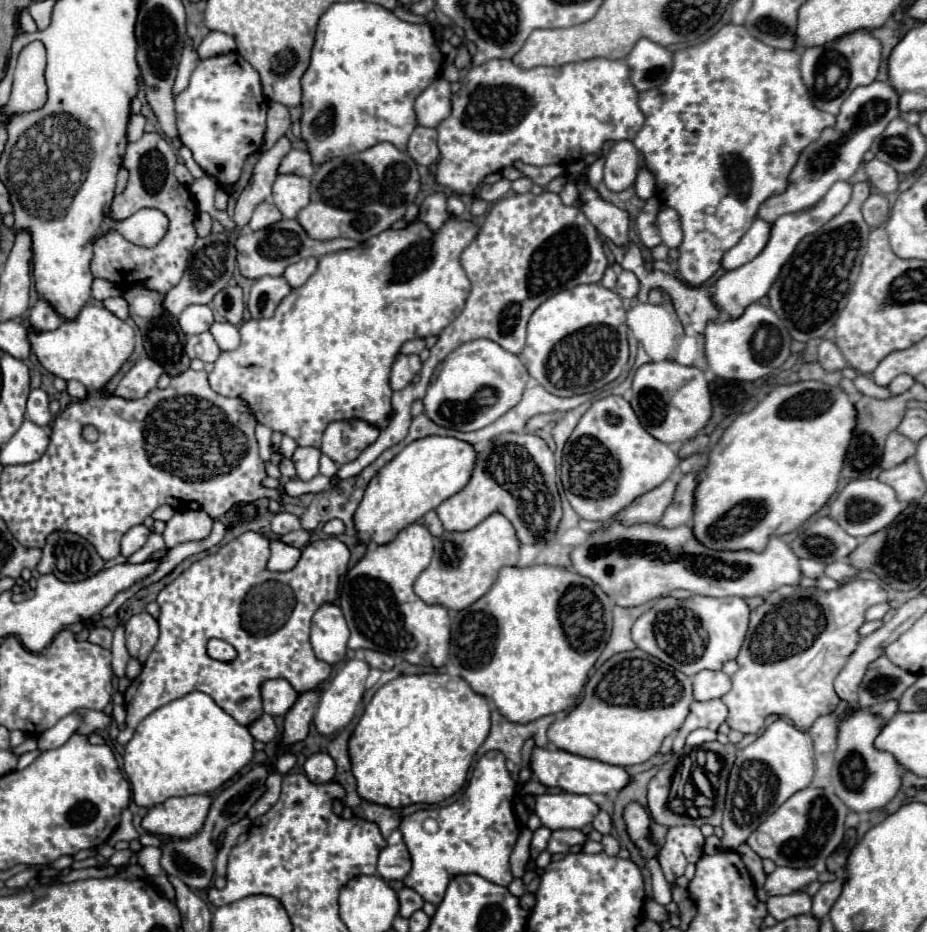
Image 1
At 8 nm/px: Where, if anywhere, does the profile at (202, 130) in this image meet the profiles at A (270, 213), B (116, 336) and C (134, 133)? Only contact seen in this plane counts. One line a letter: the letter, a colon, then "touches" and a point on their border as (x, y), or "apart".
A: apart
B: apart
C: apart

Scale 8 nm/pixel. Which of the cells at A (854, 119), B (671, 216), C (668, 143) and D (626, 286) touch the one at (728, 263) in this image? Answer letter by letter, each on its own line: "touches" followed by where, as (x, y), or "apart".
A: touches (764, 220)
B: apart
C: touches (733, 246)
D: apart

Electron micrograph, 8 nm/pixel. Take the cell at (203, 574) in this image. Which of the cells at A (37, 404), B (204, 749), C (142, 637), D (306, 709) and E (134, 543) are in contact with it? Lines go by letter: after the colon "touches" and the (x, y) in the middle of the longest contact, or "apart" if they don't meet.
A: apart
B: touches (181, 697)
C: touches (155, 642)
D: touches (308, 689)
E: apart

